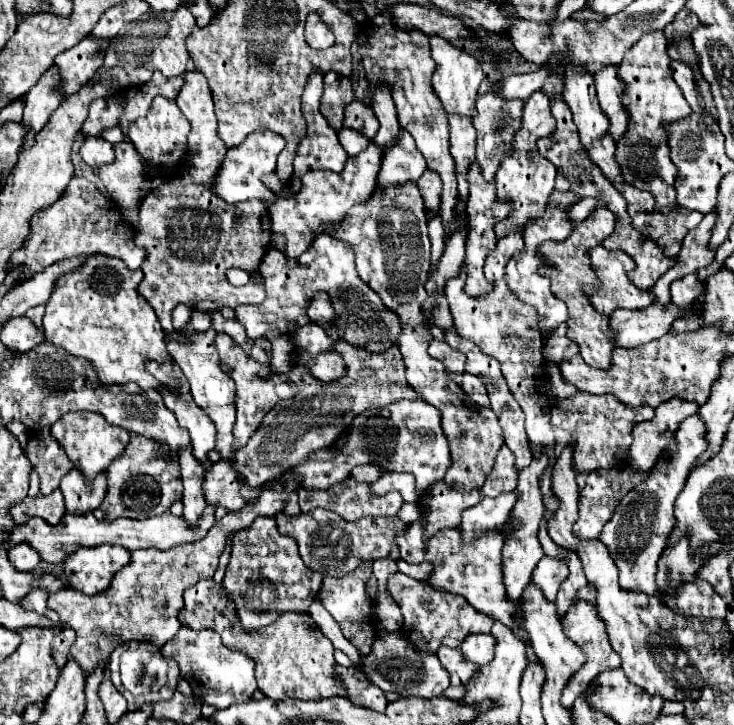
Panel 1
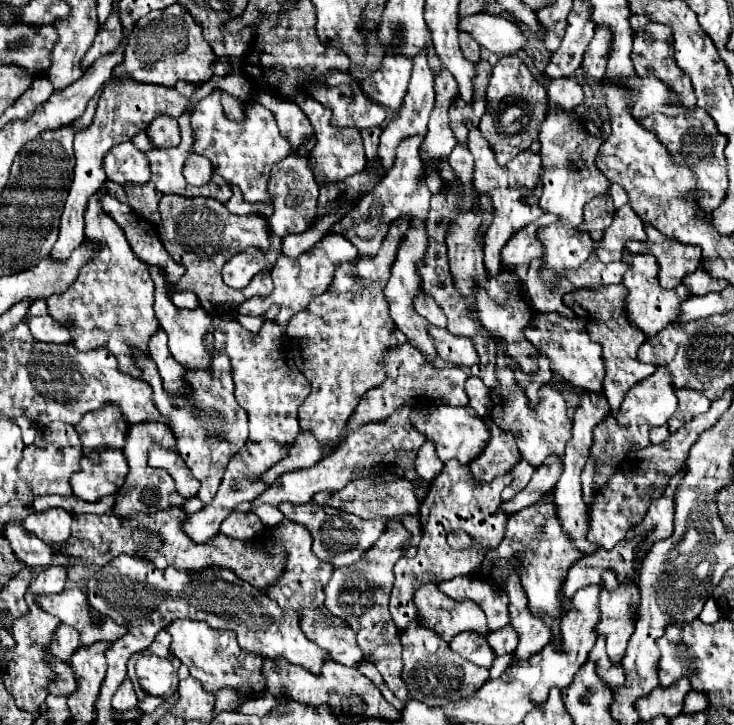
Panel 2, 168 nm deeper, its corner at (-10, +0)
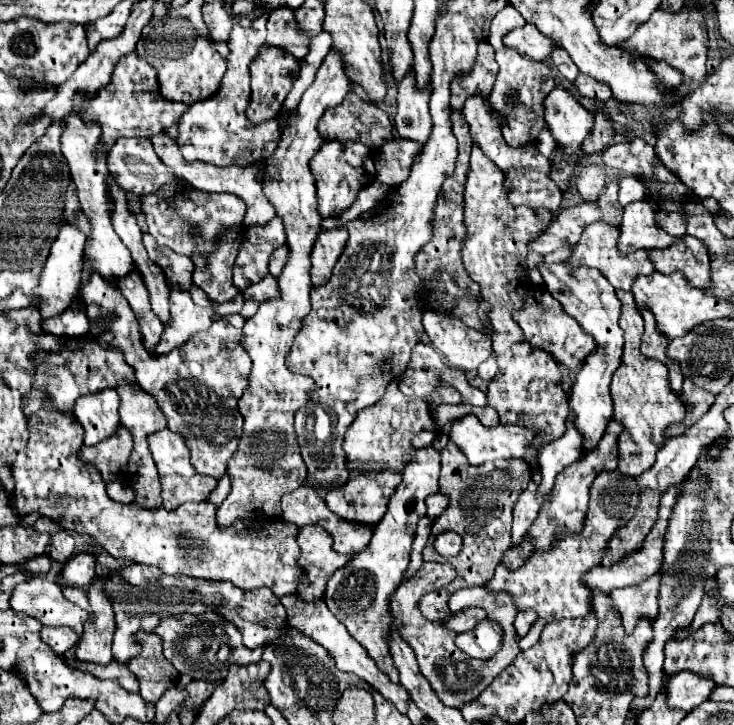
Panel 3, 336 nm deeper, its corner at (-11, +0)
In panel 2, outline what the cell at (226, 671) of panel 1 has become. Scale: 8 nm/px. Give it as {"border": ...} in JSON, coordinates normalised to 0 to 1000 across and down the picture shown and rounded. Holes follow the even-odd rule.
{"border":[[[238,855],[228,863],[236,886],[230,899],[241,905],[260,927],[266,938],[279,943],[277,949],[287,957],[296,957],[304,949],[320,949],[328,957],[350,957],[361,952],[361,932],[358,932],[358,908],[328,897],[316,869],[290,868],[282,858],[263,858],[263,855]]]}

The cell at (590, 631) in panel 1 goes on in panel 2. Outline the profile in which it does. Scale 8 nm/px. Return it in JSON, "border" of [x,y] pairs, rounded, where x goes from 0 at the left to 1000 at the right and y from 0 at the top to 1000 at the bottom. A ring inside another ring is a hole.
{"border":[[[868,808],[843,811],[843,817],[827,817],[824,811],[816,819],[819,850],[811,861],[813,877],[827,880],[827,902],[835,916],[843,916],[860,880],[865,855],[860,855],[860,833],[871,836]]]}

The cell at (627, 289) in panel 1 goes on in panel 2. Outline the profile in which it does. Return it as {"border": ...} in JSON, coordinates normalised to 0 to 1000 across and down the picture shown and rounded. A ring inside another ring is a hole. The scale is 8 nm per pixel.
{"border":[[[849,348],[846,356],[854,364],[854,375],[849,381],[849,392],[857,400],[857,408],[851,411],[851,430],[860,447],[865,447],[868,452],[873,452],[881,463],[895,461],[898,455],[903,455],[909,447],[920,444],[920,436],[925,436],[925,419],[939,408],[936,397],[922,394],[922,400],[906,400],[898,394],[895,386],[895,364],[892,364],[892,353],[887,350],[857,350]]]}

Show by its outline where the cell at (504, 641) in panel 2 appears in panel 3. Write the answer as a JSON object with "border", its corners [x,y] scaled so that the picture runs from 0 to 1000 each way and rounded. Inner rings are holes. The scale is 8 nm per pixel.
{"border":[[[717,841],[717,844],[706,844],[706,850],[703,850],[703,858],[700,858],[700,863],[703,863],[703,872],[706,872],[706,877],[711,880],[711,877],[717,877],[717,872],[728,863],[733,858],[733,847],[728,844],[728,841]]]}

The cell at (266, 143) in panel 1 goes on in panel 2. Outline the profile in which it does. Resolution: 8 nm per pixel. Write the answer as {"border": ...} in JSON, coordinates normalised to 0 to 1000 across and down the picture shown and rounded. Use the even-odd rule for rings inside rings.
{"border":[[[287,127],[279,132],[266,154],[263,154],[263,185],[266,185],[266,212],[282,215],[287,226],[296,232],[296,237],[312,251],[315,257],[323,257],[331,265],[331,273],[342,281],[372,281],[372,273],[366,268],[366,240],[375,223],[386,221],[396,210],[396,199],[380,185],[380,177],[375,171],[375,163],[364,149],[353,149],[350,141],[337,149],[342,160],[337,160],[337,171],[315,171],[304,160],[304,149],[298,143],[298,127]]]}

